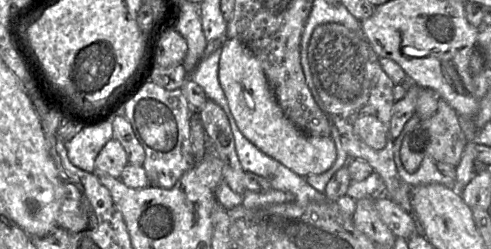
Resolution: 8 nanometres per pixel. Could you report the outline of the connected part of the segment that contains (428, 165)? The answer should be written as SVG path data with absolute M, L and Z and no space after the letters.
M403 137L394 139L394 161L400 177L412 187L432 183L442 184L450 189L461 193L463 187L459 187L456 181L443 176L437 169L436 162L430 156L425 156L419 168L414 173L409 173L402 164L400 149Z

